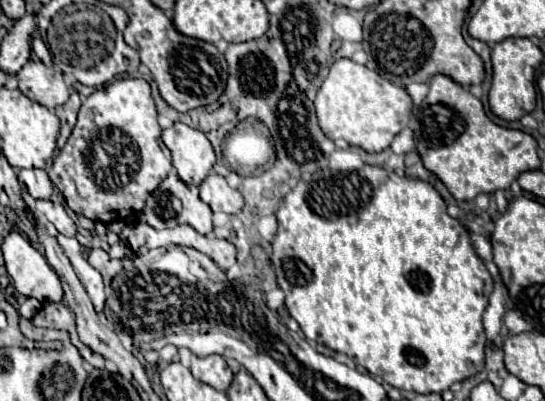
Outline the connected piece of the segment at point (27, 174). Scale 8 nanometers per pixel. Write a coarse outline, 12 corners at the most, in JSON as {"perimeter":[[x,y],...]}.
{"perimeter":[[21,169],[18,182],[33,199],[49,199],[53,183],[41,169]]}

